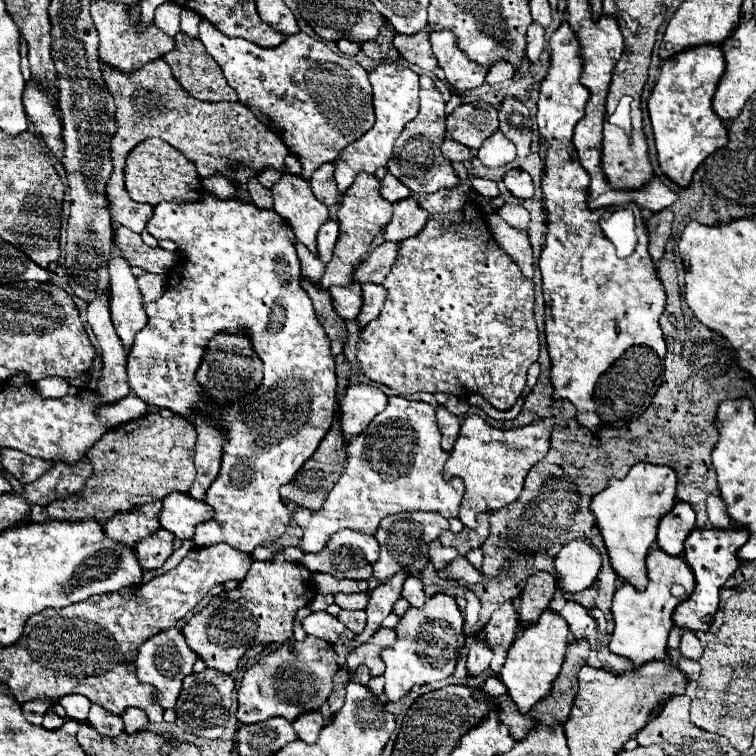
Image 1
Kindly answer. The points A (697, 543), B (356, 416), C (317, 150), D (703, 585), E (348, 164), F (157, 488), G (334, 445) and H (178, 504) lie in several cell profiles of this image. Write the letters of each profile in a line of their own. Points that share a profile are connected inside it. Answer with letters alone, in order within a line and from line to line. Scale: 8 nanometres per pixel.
A D
B
C
E
F
G
H

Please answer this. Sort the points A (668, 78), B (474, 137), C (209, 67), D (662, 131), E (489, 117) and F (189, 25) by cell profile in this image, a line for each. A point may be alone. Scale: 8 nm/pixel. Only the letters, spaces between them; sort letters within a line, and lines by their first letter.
A D
B E
C
F

